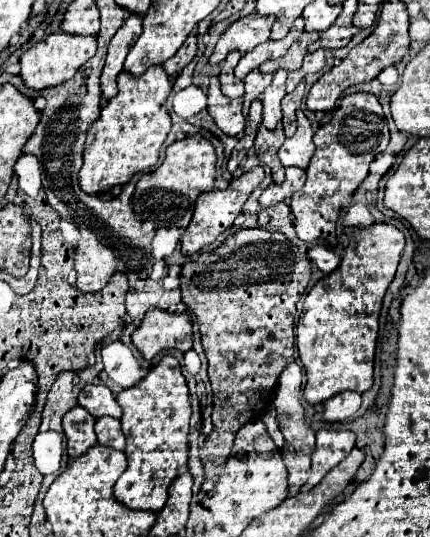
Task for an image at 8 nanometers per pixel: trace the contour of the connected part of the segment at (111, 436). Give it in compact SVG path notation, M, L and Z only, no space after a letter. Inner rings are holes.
M101 416L95 422L97 442L115 450L125 450L125 436L121 432L121 422L111 416Z

